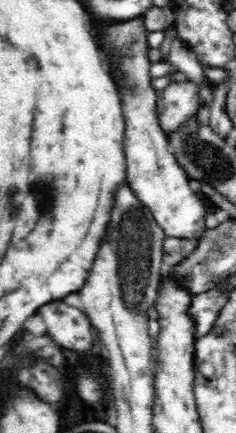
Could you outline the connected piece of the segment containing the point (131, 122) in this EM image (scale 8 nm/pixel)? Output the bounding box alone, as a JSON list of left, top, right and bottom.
[94,18,207,237]

